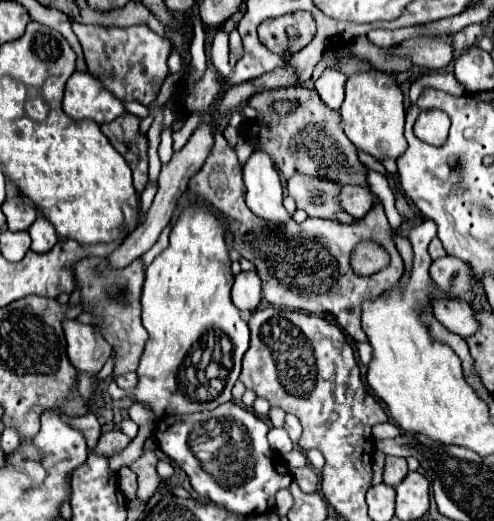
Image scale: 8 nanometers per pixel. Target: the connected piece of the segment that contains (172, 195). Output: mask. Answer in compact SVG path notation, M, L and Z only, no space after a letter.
M202 123L202 125L192 133L190 141L188 141L180 151L176 151L168 163L162 165L162 171L160 171L160 177L158 177L158 193L156 193L156 197L154 197L154 201L152 201L152 205L150 205L144 221L142 221L132 233L126 235L126 239L122 241L122 245L120 245L118 249L114 249L114 251L110 253L108 259L110 259L110 265L112 265L112 267L126 267L126 265L132 263L134 259L142 257L142 255L158 241L162 229L164 229L164 227L170 223L170 219L172 219L172 211L174 211L174 207L176 207L178 197L186 191L190 177L196 175L196 173L202 169L202 165L204 165L204 161L206 161L206 155L210 153L210 147L212 147L212 145L214 145L214 135L212 135L210 127L206 127L206 123Z

